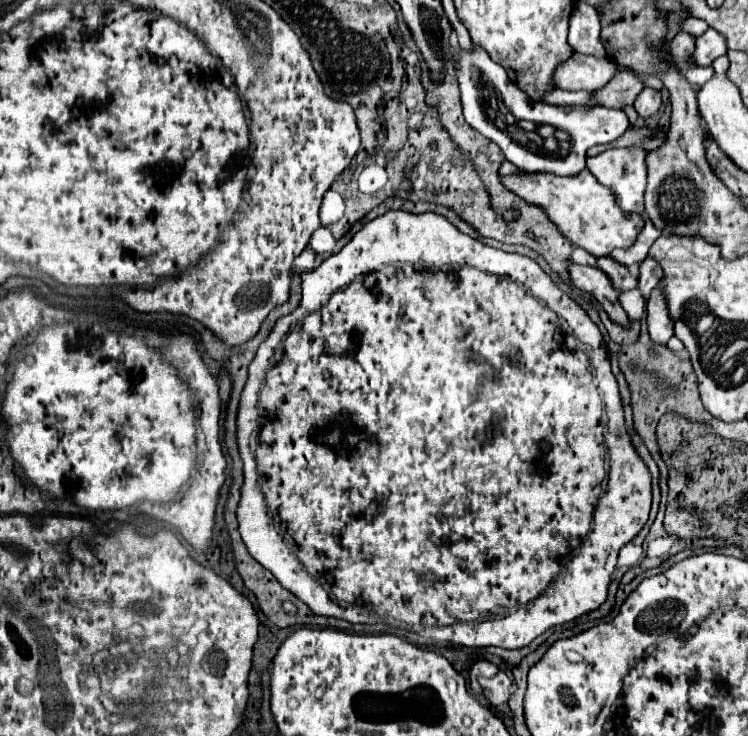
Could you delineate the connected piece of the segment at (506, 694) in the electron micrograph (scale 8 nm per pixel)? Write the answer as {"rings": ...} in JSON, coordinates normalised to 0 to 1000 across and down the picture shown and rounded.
{"rings":[[[671,912],[663,920],[658,920],[658,923],[644,923],[647,947],[658,958],[674,958],[674,955],[679,955],[679,950],[682,950],[682,931],[684,931],[684,925]]]}

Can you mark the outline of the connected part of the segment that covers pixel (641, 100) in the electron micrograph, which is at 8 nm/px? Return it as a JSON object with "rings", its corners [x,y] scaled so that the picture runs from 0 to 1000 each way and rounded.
{"rings":[[[864,118],[864,121],[850,132],[850,137],[848,137],[848,148],[853,151],[853,156],[856,156],[858,162],[872,159],[872,156],[882,148],[882,143],[885,143],[885,129],[882,129],[882,124],[866,121],[866,118]]]}

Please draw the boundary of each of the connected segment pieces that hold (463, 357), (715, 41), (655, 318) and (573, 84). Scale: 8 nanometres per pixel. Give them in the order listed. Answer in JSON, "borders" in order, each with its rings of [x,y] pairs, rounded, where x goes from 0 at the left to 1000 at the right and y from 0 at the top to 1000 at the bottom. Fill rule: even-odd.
{"borders":[[[[516,287],[516,289],[513,289],[513,292],[508,292],[508,295],[503,295],[503,298],[500,298],[500,300],[495,300],[495,303],[489,303],[489,306],[487,306],[487,308],[484,308],[484,311],[481,311],[481,314],[479,314],[479,317],[476,317],[476,319],[473,319],[473,322],[471,322],[471,327],[468,327],[468,330],[465,330],[465,333],[463,333],[463,336],[460,336],[460,338],[457,338],[457,341],[455,341],[455,344],[447,344],[447,346],[441,346],[441,349],[439,349],[439,352],[436,352],[436,355],[433,355],[433,357],[430,357],[430,360],[428,360],[428,363],[422,363],[422,365],[417,365],[417,368],[409,368],[409,371],[404,371],[404,412],[401,412],[401,417],[398,417],[398,420],[396,420],[396,423],[393,423],[393,425],[388,425],[388,428],[385,428],[385,431],[380,431],[380,433],[374,433],[374,436],[372,436],[372,439],[369,439],[369,442],[366,442],[366,447],[364,447],[364,450],[361,450],[361,455],[358,455],[358,461],[356,461],[356,463],[353,463],[353,466],[350,466],[350,469],[348,469],[348,471],[345,471],[345,480],[342,480],[342,485],[340,485],[340,488],[337,488],[337,493],[334,493],[334,496],[333,496],[333,499],[332,499],[332,518],[329,518],[329,523],[326,523],[326,531],[324,531],[324,537],[321,537],[321,553],[318,553],[318,569],[316,569],[316,599],[318,599],[318,613],[321,613],[321,621],[324,621],[324,629],[326,629],[326,656],[324,656],[324,662],[321,662],[321,686],[318,686],[318,694],[316,694],[316,702],[318,702],[318,721],[321,721],[321,727],[324,727],[324,735],[326,735],[326,738],[329,738],[329,743],[332,743],[332,749],[334,749],[334,754],[337,754],[337,757],[340,757],[340,760],[342,760],[342,762],[345,762],[345,765],[348,765],[348,768],[350,768],[350,770],[356,770],[356,773],[358,773],[358,776],[361,776],[361,779],[364,779],[364,781],[366,781],[366,784],[369,784],[369,787],[372,787],[372,789],[374,789],[374,795],[377,795],[377,798],[380,798],[380,800],[385,800],[385,803],[388,803],[388,806],[393,806],[393,808],[396,808],[396,811],[398,811],[398,814],[404,814],[404,817],[406,817],[406,819],[409,819],[409,822],[412,822],[412,825],[414,825],[414,827],[417,827],[417,830],[420,830],[420,833],[422,833],[422,836],[433,836],[433,838],[449,838],[449,841],[460,841],[460,844],[468,844],[468,846],[485,846],[485,848],[501,848],[501,846],[505,846],[505,845],[513,845],[513,846],[517,846],[517,848],[525,848],[525,846],[527,846],[527,853],[528,853],[528,855],[537,855],[537,856],[540,856],[540,855],[541,855],[541,856],[543,856],[543,857],[551,857],[551,859],[555,859],[555,860],[557,860],[557,861],[560,861],[560,863],[564,863],[564,864],[568,864],[568,865],[578,865],[578,868],[586,868],[586,871],[602,871],[602,874],[607,874],[607,876],[620,876],[620,879],[652,879],[652,876],[660,876],[660,879],[674,879],[674,882],[693,882],[693,879],[703,879],[703,876],[706,876],[706,874],[711,874],[711,871],[714,871],[714,868],[717,868],[717,865],[719,865],[719,863],[725,863],[725,860],[727,860],[727,857],[730,857],[730,855],[735,855],[735,852],[741,852],[741,849],[751,849],[751,846],[759,846],[759,844],[765,844],[765,841],[770,841],[770,838],[775,838],[775,836],[781,836],[781,833],[789,833],[789,830],[794,830],[794,827],[799,827],[799,825],[802,825],[802,822],[805,822],[805,819],[807,819],[807,817],[810,817],[810,808],[813,808],[813,795],[816,795],[816,779],[818,779],[818,776],[821,776],[821,770],[824,770],[824,760],[826,760],[826,749],[829,749],[829,743],[832,743],[832,740],[837,740],[837,738],[840,738],[840,735],[842,735],[842,732],[848,732],[848,730],[850,730],[850,727],[853,727],[853,721],[856,721],[856,719],[858,719],[858,716],[861,716],[861,711],[864,711],[864,708],[866,708],[866,697],[869,697],[869,681],[872,681],[872,670],[869,670],[869,643],[866,643],[866,635],[864,635],[864,632],[861,632],[861,629],[858,629],[858,624],[856,624],[856,621],[853,621],[853,618],[850,618],[850,613],[848,613],[848,607],[845,607],[845,602],[842,602],[842,591],[840,591],[840,586],[837,586],[837,577],[834,577],[834,561],[832,561],[832,546],[830,546],[830,539],[829,539],[829,534],[828,534],[828,526],[826,526],[826,520],[825,520],[825,518],[824,518],[824,514],[822,514],[822,511],[821,511],[821,510],[820,510],[820,507],[818,507],[818,504],[816,504],[816,490],[813,490],[813,477],[810,477],[810,471],[807,471],[807,461],[805,461],[805,455],[802,455],[802,447],[799,447],[799,444],[797,444],[797,439],[794,439],[794,436],[791,436],[791,433],[789,433],[789,431],[786,431],[786,425],[783,425],[783,423],[781,423],[781,420],[778,420],[778,417],[775,417],[775,414],[773,414],[773,412],[770,412],[770,409],[767,409],[767,406],[765,406],[765,404],[759,404],[759,401],[757,401],[757,398],[754,398],[754,395],[749,395],[749,393],[746,393],[746,390],[743,390],[743,387],[741,387],[741,385],[738,385],[738,379],[735,379],[735,376],[733,376],[733,374],[730,374],[730,371],[727,371],[727,368],[725,368],[725,365],[722,365],[722,363],[719,363],[719,360],[717,360],[717,357],[714,357],[714,355],[711,355],[711,352],[706,352],[706,349],[701,349],[701,346],[693,346],[693,344],[676,344],[676,341],[671,341],[671,338],[660,338],[660,336],[652,336],[652,333],[647,333],[647,330],[642,330],[642,327],[639,327],[639,325],[631,325],[631,322],[628,322],[628,319],[620,319],[620,317],[615,317],[615,314],[612,314],[612,311],[610,311],[610,308],[607,308],[607,306],[604,306],[604,303],[602,303],[602,300],[599,300],[599,298],[596,298],[596,295],[591,295],[591,292],[583,292],[583,289],[561,289],[561,292],[553,292],[553,289],[545,289],[545,287]],[[345,645],[348,645],[348,651],[350,651],[350,654],[353,654],[353,670],[350,670],[350,667],[348,667],[348,659],[345,659]],[[372,716],[374,716],[374,724],[377,724],[377,727],[380,727],[380,730],[377,730],[377,735],[372,735]],[[757,762],[762,762],[762,768],[759,768],[759,773],[754,773],[754,776],[751,776],[751,779],[749,779],[749,773],[751,773],[751,768],[754,768],[754,765],[757,765]]],[[[947,39],[939,50],[930,53],[930,67],[925,72],[925,86],[928,88],[949,88],[955,80],[960,80],[963,75],[971,72],[971,56],[963,45],[957,45],[955,39]]],[[[874,393],[869,406],[866,406],[866,417],[864,417],[864,439],[866,439],[866,455],[874,466],[890,469],[893,461],[898,458],[898,436],[890,420],[890,409],[888,401],[882,398],[882,393]]],[[[767,72],[741,96],[741,115],[759,124],[797,124],[824,102],[818,80],[797,80],[791,75]]]]}

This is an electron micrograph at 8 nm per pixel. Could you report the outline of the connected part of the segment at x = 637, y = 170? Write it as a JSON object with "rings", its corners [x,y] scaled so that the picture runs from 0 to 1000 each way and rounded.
{"rings":[[[837,200],[837,202],[810,202],[797,213],[786,213],[783,219],[786,232],[821,262],[826,281],[837,289],[861,289],[861,257],[864,257],[861,213],[864,205],[858,200]]]}

